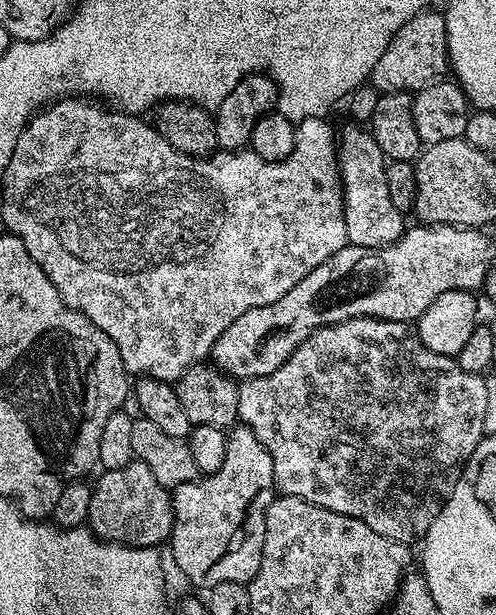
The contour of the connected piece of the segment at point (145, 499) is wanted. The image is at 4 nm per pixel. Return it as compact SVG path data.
M133 458L126 466L109 472L101 471L99 475L96 484L91 485L92 497L87 523L94 535L114 544L129 544L131 548L156 548L171 537L174 526L172 492L156 481L154 474L150 474L150 470L142 461Z

